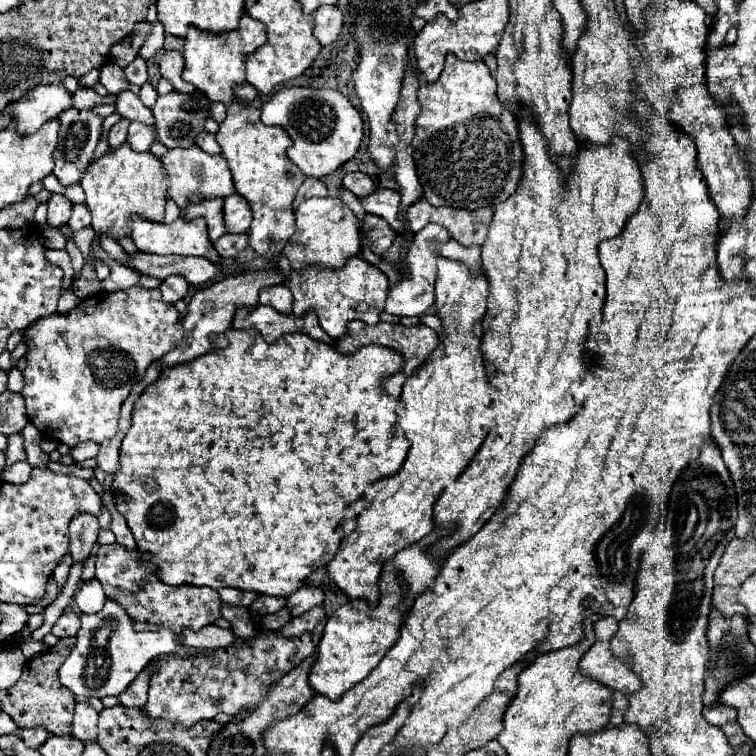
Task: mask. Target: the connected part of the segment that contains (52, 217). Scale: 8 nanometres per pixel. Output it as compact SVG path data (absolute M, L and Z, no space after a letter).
M52 195L50 201L48 201L48 225L50 227L62 227L68 223L70 219L70 213L72 213L72 203L62 197L62 195Z

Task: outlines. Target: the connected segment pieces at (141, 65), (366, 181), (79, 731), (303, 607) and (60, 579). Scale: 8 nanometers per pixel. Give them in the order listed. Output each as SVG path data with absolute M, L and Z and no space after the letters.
M136 57L124 68L124 74L130 84L142 87L148 81L147 64L142 57Z
M348 173L344 177L344 187L350 193L354 193L356 199L362 199L362 197L368 197L376 189L376 183L366 173Z
M78 701L74 709L72 735L84 743L92 743L96 739L96 723L98 723L98 711L90 707L86 701Z
M300 587L296 593L288 597L288 611L292 617L300 617L302 613L314 609L318 603L322 603L324 593L318 587Z
M66 555L64 559L62 559L62 563L56 567L56 571L54 571L54 581L56 581L56 585L62 589L64 587L64 583L66 583L66 577L68 577L68 571L70 571L70 565L72 565L72 557L70 555Z

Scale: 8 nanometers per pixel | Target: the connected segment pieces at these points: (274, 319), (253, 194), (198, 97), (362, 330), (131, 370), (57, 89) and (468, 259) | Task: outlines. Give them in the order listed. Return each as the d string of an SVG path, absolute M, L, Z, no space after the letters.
M258 305L254 309L238 309L234 319L234 329L248 329L256 327L266 343L276 341L284 333L298 331L298 323L294 315L282 315L276 309Z
M240 101L228 107L228 115L218 129L216 139L222 147L222 155L230 165L234 189L248 201L252 211L248 243L260 257L274 261L280 257L280 251L296 229L292 201L298 187L306 179L306 175L286 157L286 149L292 145L292 139L282 127L266 127L260 121L260 109Z
M168 93L160 95L152 107L158 141L166 147L192 147L198 133L204 131L210 103L204 93Z
M350 321L348 325L348 331L346 331L346 337L340 337L338 343L336 343L336 349L340 353L354 353L358 347L352 347L352 345L382 345L382 347L388 347L388 349L394 349L398 351L402 357L404 357L404 367L400 369L400 373L397 373L386 381L382 381L382 387L384 387L384 393L386 395L392 395L392 397L398 397L400 391L402 391L403 383L405 379L412 375L412 371L432 353L432 349L438 345L438 335L436 331L432 331L430 327L426 325L416 325L416 327L402 327L400 323L376 323L376 325L366 325L362 321Z
M130 287L126 291L100 291L94 297L82 299L72 311L64 315L48 315L24 329L22 341L26 343L26 371L22 397L30 423L48 439L74 447L82 441L102 443L112 439L118 431L120 407L130 389L144 377L144 371L152 361L162 357L178 345L178 309L172 303L164 303L160 289Z
M36 85L10 103L10 117L20 135L30 135L70 107L72 95L66 93L64 85Z
M428 223L422 231L418 231L414 235L412 241L406 241L404 237L396 237L394 245L390 247L390 251L386 253L386 259L392 261L398 271L402 273L402 255L400 255L400 245L402 249L406 249L406 259L410 263L410 277L402 277L400 283L396 287L392 287L388 291L388 299L386 299L386 311L392 315L400 315L400 317L420 317L422 313L430 311L432 307L432 293L434 293L434 281L436 281L436 257L442 255L446 259L456 259L462 261L474 275L482 275L482 259L480 259L480 247L462 247L458 241L454 241L446 229L442 229L442 225L436 223Z

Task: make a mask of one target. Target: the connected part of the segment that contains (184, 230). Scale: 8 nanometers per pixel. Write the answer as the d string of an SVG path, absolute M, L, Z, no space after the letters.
M142 217L132 219L132 241L136 247L144 253L154 253L154 255L194 255L194 257L206 257L208 261L218 263L222 257L218 257L216 249L212 247L206 231L204 219L194 219L194 221L184 221L178 217L174 223L152 223Z

